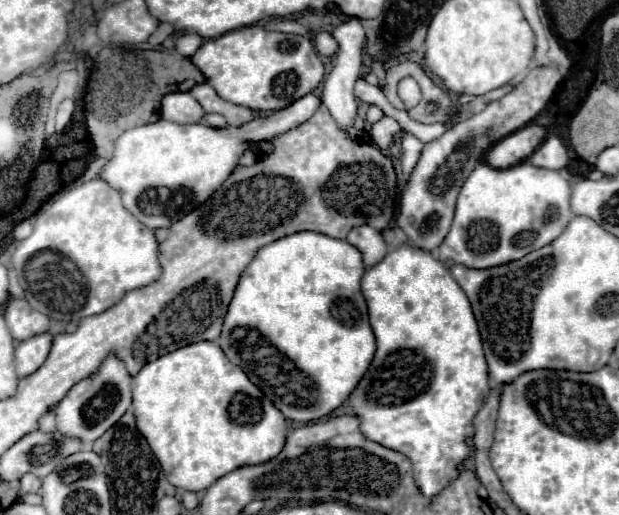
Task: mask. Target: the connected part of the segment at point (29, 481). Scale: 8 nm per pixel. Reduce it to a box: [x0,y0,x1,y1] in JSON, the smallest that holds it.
[21,473,41,493]

